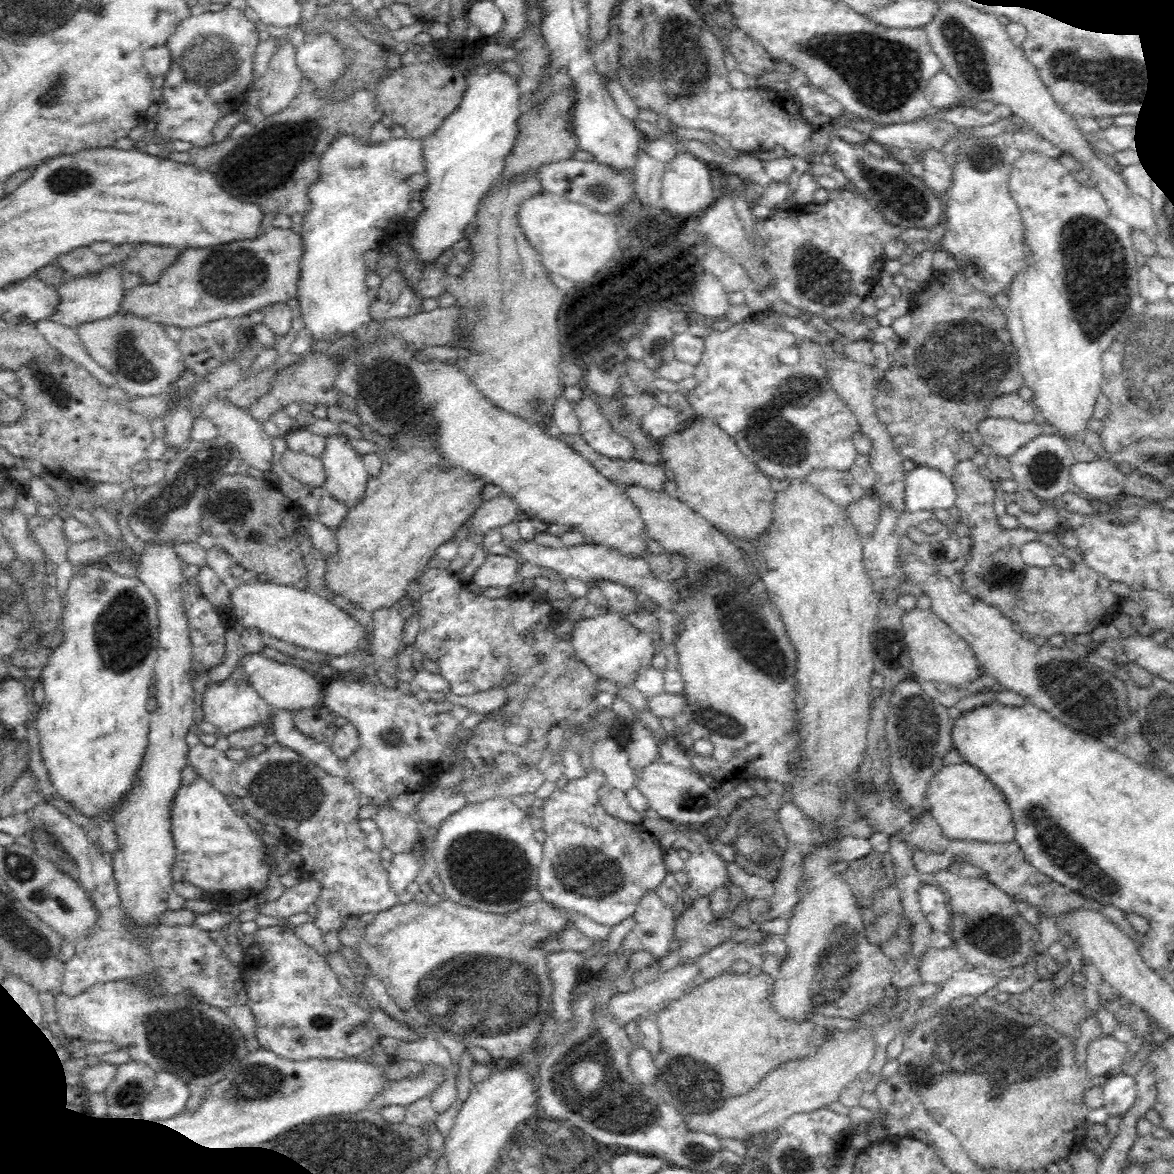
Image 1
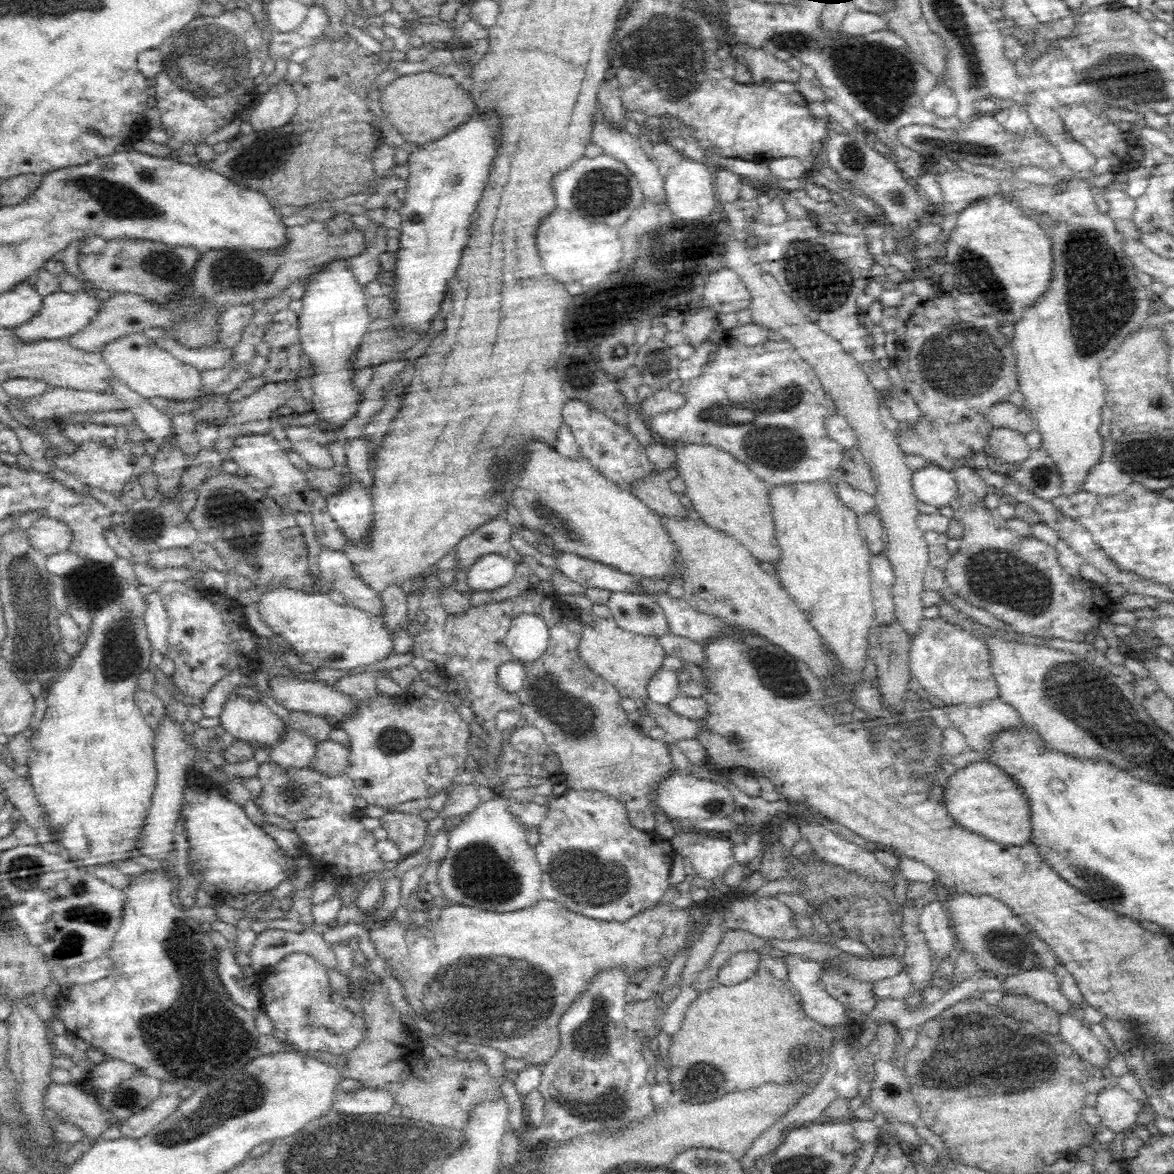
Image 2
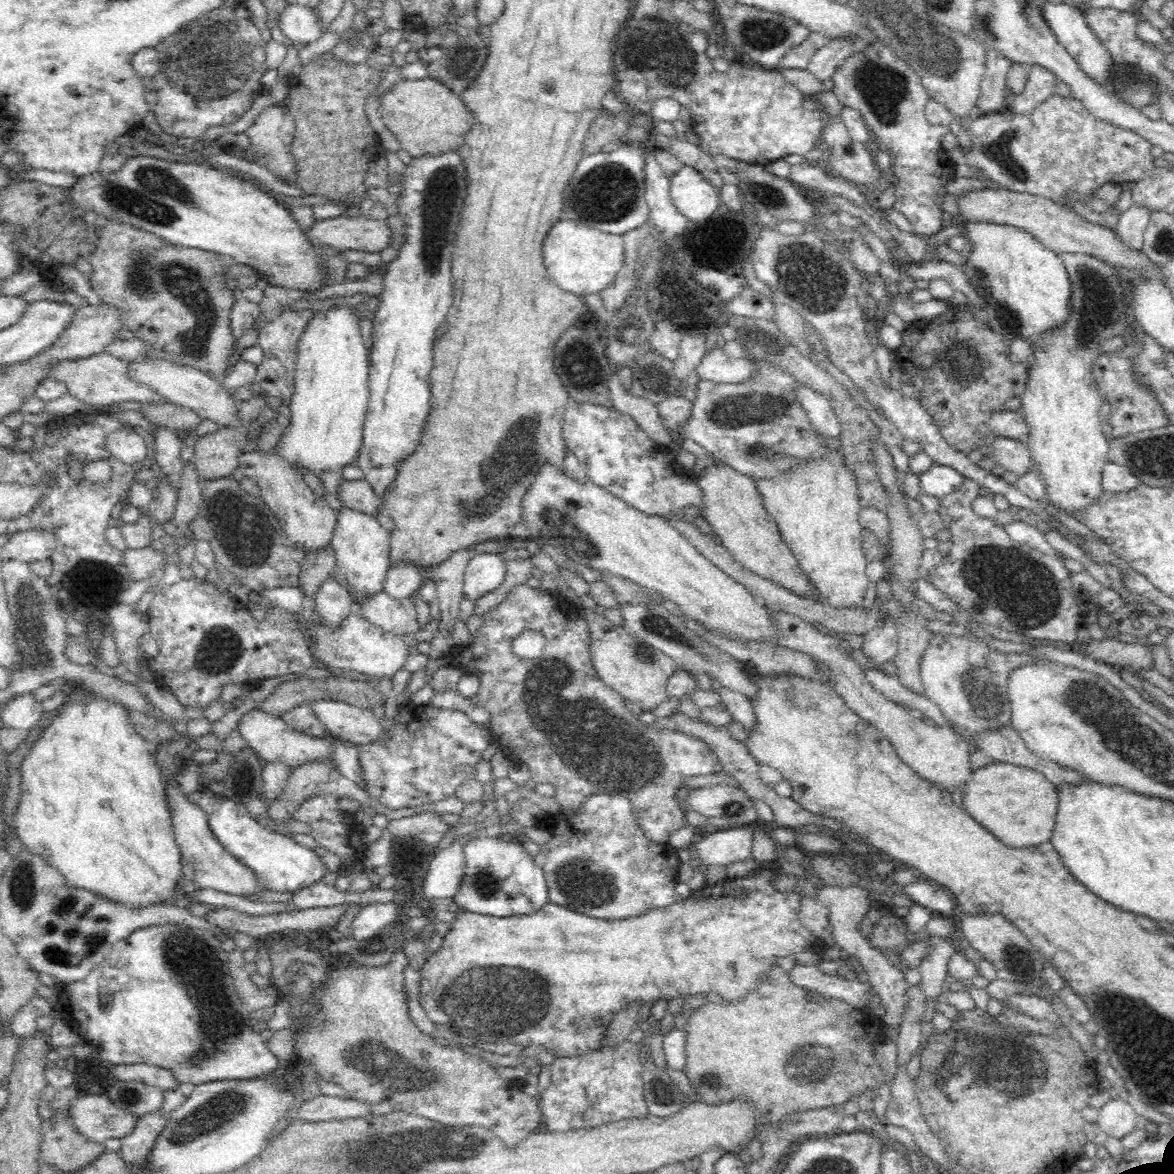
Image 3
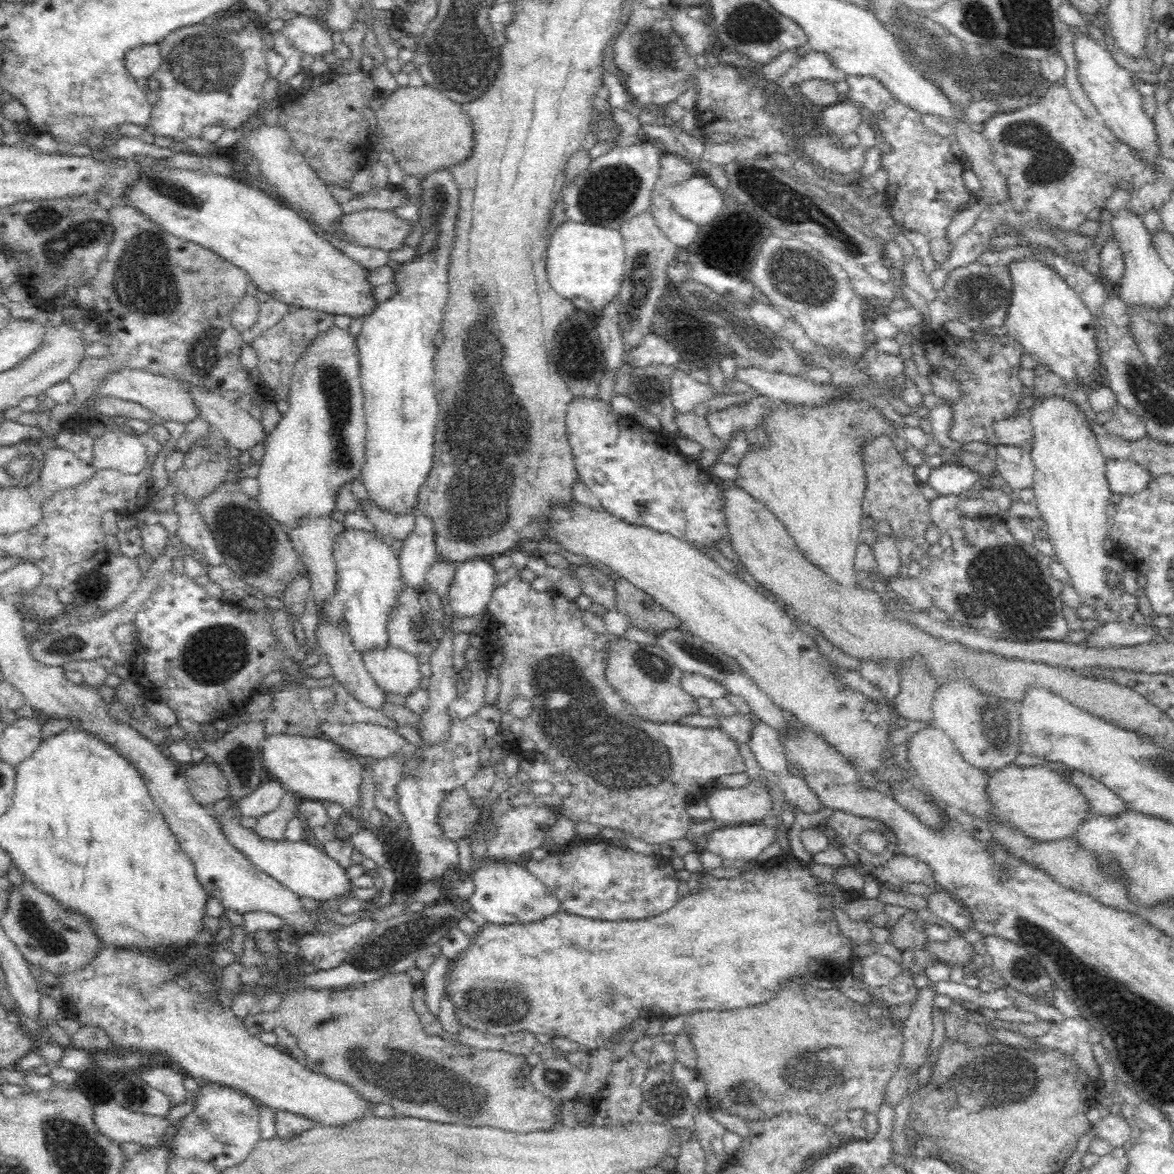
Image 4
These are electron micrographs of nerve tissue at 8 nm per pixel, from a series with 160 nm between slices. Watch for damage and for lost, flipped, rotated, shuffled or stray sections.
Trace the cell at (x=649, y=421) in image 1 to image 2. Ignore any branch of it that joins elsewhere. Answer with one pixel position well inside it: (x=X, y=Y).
(x=764, y=405)

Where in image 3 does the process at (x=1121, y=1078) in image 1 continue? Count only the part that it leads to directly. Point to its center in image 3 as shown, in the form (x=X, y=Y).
(x=1117, y=1118)

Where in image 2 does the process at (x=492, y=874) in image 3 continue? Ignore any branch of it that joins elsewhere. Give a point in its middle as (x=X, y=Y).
(x=489, y=866)

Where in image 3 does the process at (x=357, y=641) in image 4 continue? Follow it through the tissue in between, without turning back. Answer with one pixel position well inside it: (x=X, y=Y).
(x=362, y=547)

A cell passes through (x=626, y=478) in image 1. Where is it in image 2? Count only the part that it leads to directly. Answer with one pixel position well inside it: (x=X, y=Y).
(x=656, y=493)

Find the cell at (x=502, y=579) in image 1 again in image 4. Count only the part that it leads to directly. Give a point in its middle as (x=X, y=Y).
(x=473, y=584)

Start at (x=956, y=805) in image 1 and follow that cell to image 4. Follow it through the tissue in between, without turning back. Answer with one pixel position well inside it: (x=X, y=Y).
(x=1047, y=805)

